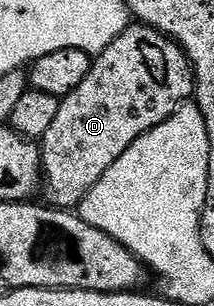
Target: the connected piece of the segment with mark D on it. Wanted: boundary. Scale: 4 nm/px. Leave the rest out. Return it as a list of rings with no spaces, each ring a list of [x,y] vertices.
[[[130,24],[130,26],[115,39],[110,46],[105,47],[102,54],[93,58],[91,72],[87,72],[87,80],[75,88],[65,98],[61,99],[59,113],[51,128],[39,140],[41,148],[41,172],[43,175],[44,201],[54,208],[77,208],[91,188],[99,184],[99,180],[151,128],[163,124],[194,97],[195,79],[193,66],[189,57],[178,42],[160,34],[155,28]]]

